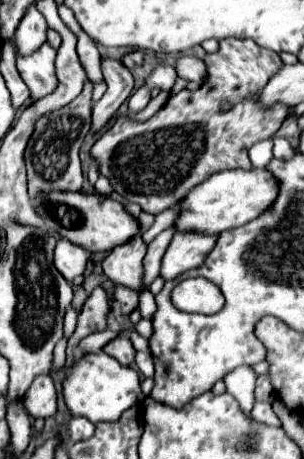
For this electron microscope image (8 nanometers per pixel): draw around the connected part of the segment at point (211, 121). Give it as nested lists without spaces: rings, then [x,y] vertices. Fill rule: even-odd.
[[[222,39],[218,51],[208,53],[204,61],[208,65],[208,77],[198,91],[180,91],[144,123],[118,117],[92,147],[92,157],[98,161],[100,173],[110,179],[114,191],[130,203],[138,203],[146,213],[158,215],[174,207],[192,187],[212,173],[252,169],[248,149],[256,141],[274,137],[288,115],[288,107],[254,111],[254,103],[244,97],[254,95],[282,67],[278,53],[258,47],[252,39]],[[222,99],[234,103],[226,113],[218,111]]]

